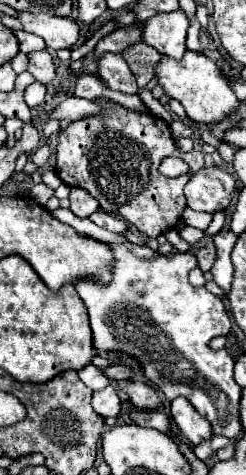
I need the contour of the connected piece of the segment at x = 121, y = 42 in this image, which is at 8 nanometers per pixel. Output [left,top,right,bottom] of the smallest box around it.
[95,25,143,61]

